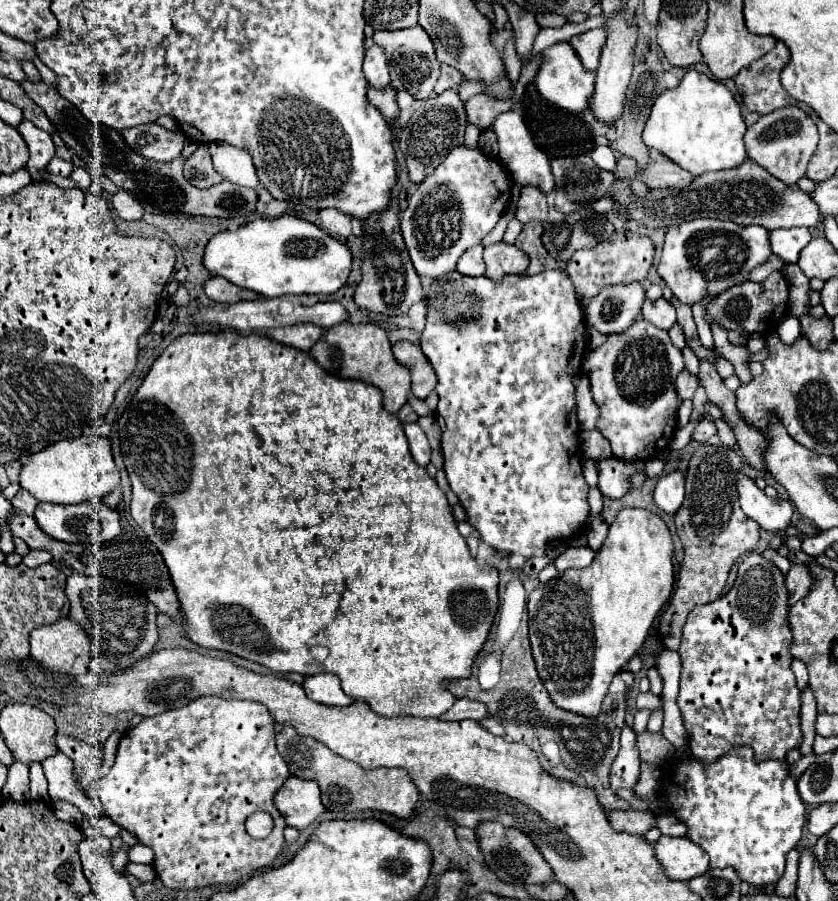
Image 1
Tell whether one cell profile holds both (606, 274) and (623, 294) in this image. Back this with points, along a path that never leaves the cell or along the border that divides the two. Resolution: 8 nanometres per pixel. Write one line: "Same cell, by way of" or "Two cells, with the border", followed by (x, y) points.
Two cells, with the border (583, 308), (594, 297), (597, 297), (597, 294), (600, 294), (600, 291), (605, 286), (628, 285), (628, 283), (635, 282), (644, 284)

